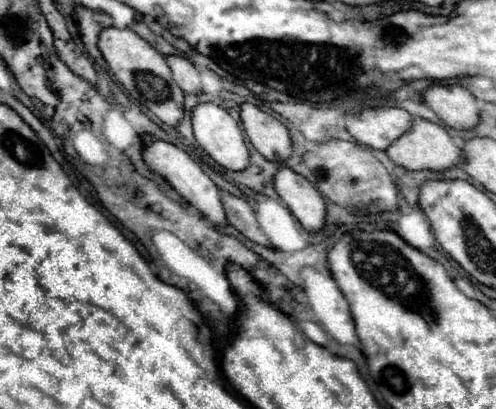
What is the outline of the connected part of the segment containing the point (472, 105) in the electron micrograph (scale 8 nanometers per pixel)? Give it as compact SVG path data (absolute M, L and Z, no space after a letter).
M432 85L424 93L424 101L438 115L438 119L452 129L468 131L476 127L480 101L468 89L460 85Z

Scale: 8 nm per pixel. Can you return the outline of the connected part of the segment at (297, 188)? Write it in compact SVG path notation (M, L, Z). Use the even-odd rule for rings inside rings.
M280 169L274 177L274 187L280 199L290 207L294 217L308 233L316 233L326 225L326 203L318 189L294 173L292 169Z

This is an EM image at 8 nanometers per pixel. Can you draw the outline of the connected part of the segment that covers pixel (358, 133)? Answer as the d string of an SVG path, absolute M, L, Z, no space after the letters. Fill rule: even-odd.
M382 107L348 115L346 127L360 145L386 151L400 135L404 135L404 131L408 131L408 127L412 127L412 119L414 117L400 107Z

